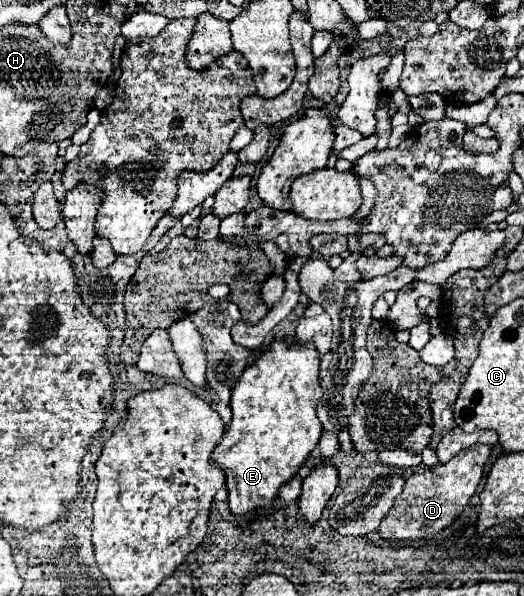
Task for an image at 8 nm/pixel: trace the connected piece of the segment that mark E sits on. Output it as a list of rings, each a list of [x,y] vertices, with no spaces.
[[[273,342],[239,378],[231,394],[233,420],[223,440],[213,450],[213,460],[225,472],[225,484],[229,492],[229,510],[233,516],[249,514],[255,508],[271,506],[279,488],[295,478],[303,462],[309,458],[311,450],[319,444],[321,422],[317,418],[317,404],[321,400],[319,384],[319,354],[313,346],[299,348],[285,342]]]

